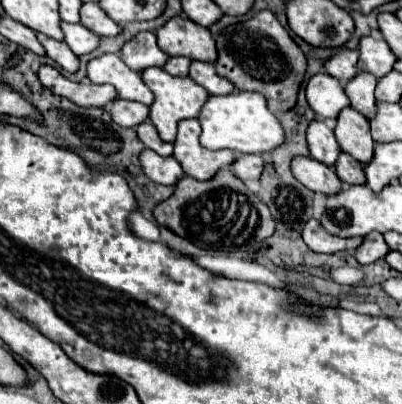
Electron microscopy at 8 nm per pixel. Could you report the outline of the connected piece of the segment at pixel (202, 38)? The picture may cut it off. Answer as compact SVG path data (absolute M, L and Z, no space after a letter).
M173 17L171 21L167 21L157 31L157 43L171 57L183 55L209 63L217 59L217 47L211 31L195 25L187 17Z

